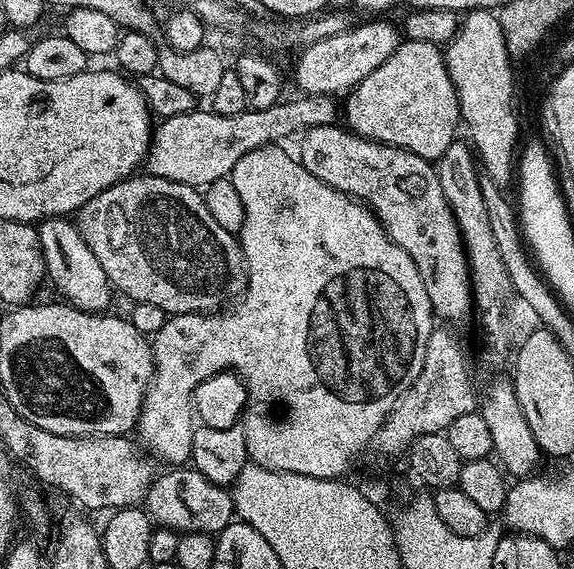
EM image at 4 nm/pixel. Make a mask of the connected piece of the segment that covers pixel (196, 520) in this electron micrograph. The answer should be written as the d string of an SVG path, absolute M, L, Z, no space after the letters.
M181 465L166 471L169 471L166 475L158 474L154 478L143 500L143 506L154 524L170 527L178 533L202 531L216 536L234 522L233 497L229 487L220 487L207 481L203 473L194 471L189 465Z

